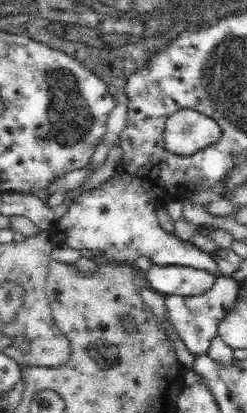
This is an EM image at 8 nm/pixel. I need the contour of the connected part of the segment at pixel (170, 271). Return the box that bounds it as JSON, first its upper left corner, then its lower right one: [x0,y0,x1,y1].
[145,263,215,296]

